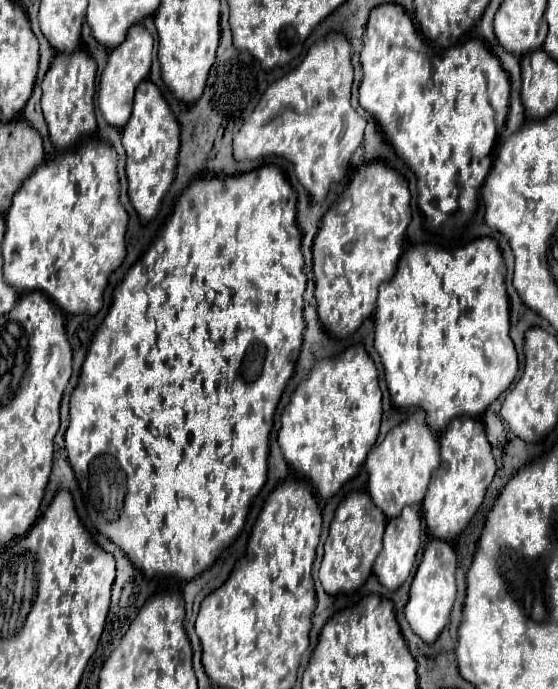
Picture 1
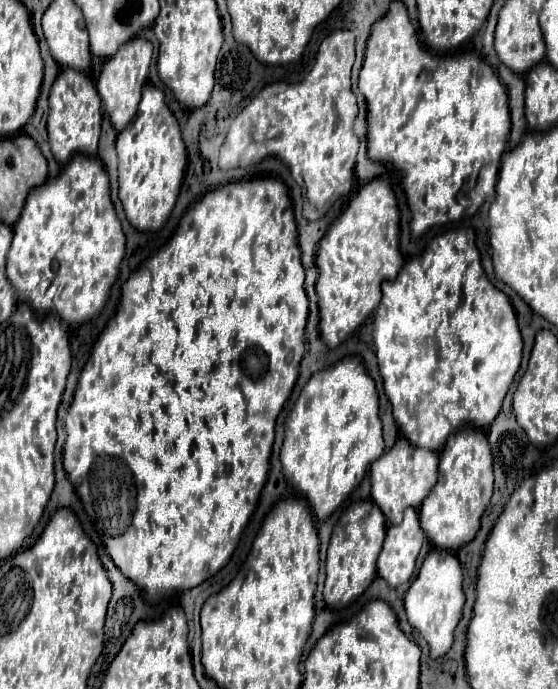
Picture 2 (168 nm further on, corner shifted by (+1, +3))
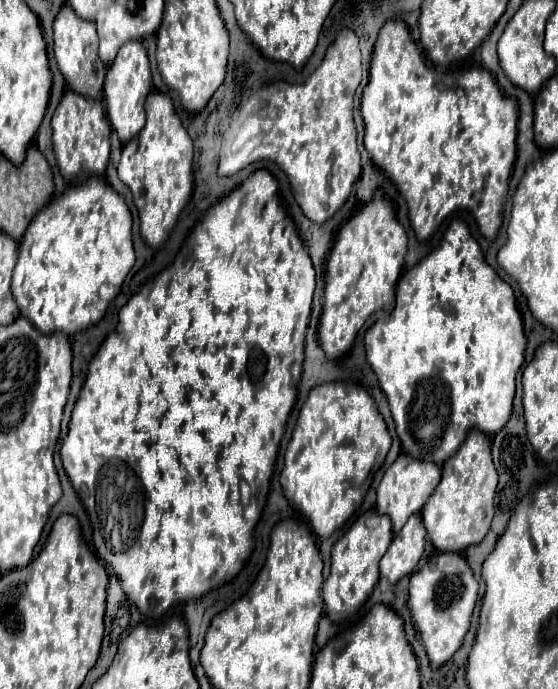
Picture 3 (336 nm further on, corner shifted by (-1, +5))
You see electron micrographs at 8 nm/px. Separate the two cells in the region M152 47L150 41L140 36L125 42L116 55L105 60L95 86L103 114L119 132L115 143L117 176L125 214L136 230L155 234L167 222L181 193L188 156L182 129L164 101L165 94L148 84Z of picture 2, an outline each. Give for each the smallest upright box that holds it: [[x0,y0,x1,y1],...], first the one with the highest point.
[[95,36,153,132],[115,85,188,234]]

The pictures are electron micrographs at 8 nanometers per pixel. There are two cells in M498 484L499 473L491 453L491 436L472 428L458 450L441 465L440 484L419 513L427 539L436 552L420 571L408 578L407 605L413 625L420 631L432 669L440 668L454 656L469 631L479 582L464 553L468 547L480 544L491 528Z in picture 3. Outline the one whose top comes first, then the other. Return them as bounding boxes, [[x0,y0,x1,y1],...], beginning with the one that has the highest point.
[[420,428,499,553],[408,551,479,669]]

